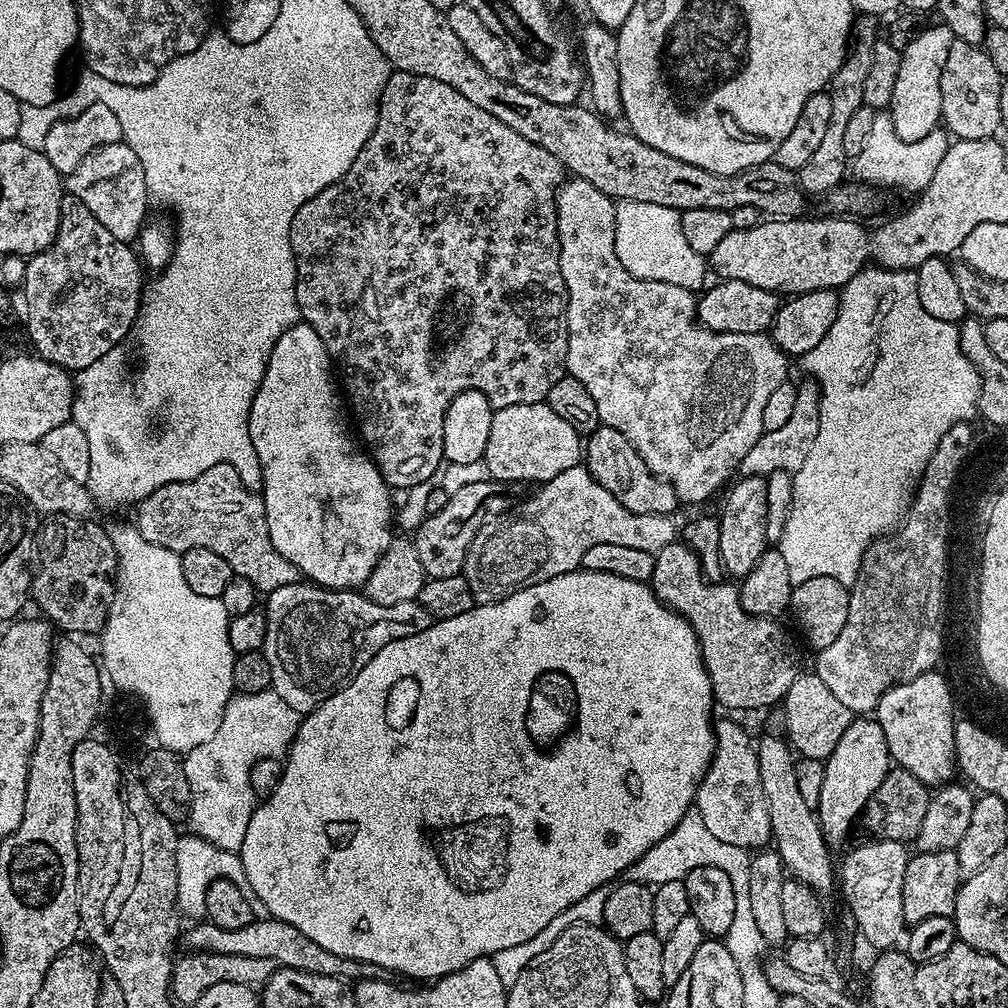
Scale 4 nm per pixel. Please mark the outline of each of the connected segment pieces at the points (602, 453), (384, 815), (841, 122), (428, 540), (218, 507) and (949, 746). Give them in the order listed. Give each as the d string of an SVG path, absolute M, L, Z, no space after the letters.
M603 426L595 428L587 437L582 460L589 474L606 486L606 490L610 490L610 494L614 494L614 498L618 498L618 502L622 502L622 506L626 506L626 510L635 516L671 516L677 511L676 491L648 469L638 452L618 430Z
M581 566L574 572L529 582L507 596L491 602L477 603L462 614L451 616L448 620L437 619L426 630L411 632L406 638L382 646L382 650L378 650L378 654L374 654L374 658L370 658L370 662L366 662L366 666L362 666L362 670L358 670L351 680L337 688L331 696L325 696L321 704L317 704L301 719L300 728L286 753L280 785L263 802L257 803L250 818L250 826L246 826L246 838L238 855L244 867L247 887L257 901L260 899L264 903L264 908L268 911L265 913L271 919L290 922L295 928L302 930L306 938L318 942L322 950L330 950L330 954L349 962L355 961L357 956L364 964L373 964L374 967L385 968L388 972L413 976L416 979L413 981L416 982L435 982L445 972L457 972L470 962L495 956L499 948L510 950L510 946L528 942L530 938L534 938L534 934L538 934L538 930L546 930L546 926L550 926L550 922L554 922L554 918L562 914L562 910L574 906L578 898L586 898L586 894L603 889L617 878L623 877L630 865L642 858L646 850L650 850L650 846L662 842L662 838L666 838L666 834L670 834L670 830L674 830L674 826L682 822L684 815L693 807L696 791L708 772L708 763L716 750L717 737L714 735L713 725L712 728L708 725L708 719L712 716L712 704L714 705L712 677L708 675L704 657L700 655L700 640L696 631L679 612L669 608L643 579L619 576L613 572L595 572Z
M861 15L854 24L854 37L856 45L851 45L850 51L845 55L842 66L830 78L830 87L827 89L830 98L830 126L826 129L826 135L818 146L814 158L805 168L799 169L798 176L805 180L812 188L824 188L835 185L844 176L844 167L850 164L845 147L842 146L842 138L845 137L845 127L849 123L850 116L854 114L860 105L864 104L862 98L862 85L866 82L866 73L870 70L870 54L878 39L876 33L877 17Z
M493 479L471 483L470 486L464 486L462 490L449 495L442 510L424 517L419 528L415 529L414 543L418 552L418 562L422 562L424 567L425 577L446 578L461 575L468 547L478 527L476 515L479 514L480 507L495 494L496 488L498 484Z
M229 464L214 466L198 474L198 478L193 480L179 480L162 486L154 490L154 494L139 501L136 510L134 524L139 528L142 538L166 546L177 554L182 554L191 548L214 550L214 554L222 554L222 558L230 562L235 575L250 578L250 582L254 582L257 593L267 594L278 590L278 586L290 586L301 579L300 569L295 568L286 558L282 558L282 554L278 554L278 550L270 542L263 495L244 484L242 478Z
M940 670L923 672L913 680L897 682L880 695L880 701L874 713L874 719L880 724L891 759L901 768L905 768L914 778L929 786L944 786L957 775L956 763L956 725L958 716L952 713L954 690L948 685Z

